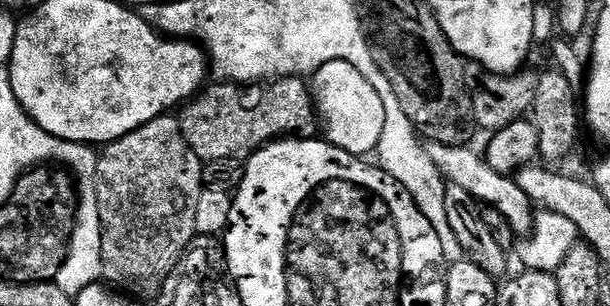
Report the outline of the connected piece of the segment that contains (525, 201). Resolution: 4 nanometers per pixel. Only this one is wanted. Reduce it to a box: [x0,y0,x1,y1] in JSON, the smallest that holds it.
[427,143,536,236]

